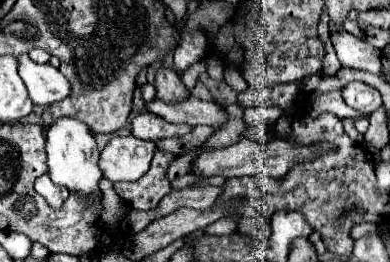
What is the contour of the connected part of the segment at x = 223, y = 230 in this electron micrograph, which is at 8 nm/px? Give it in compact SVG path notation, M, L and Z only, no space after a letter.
M222 218L222 220L218 220L218 222L214 222L214 224L210 224L208 228L206 228L206 234L230 234L230 232L234 232L236 230L236 220L234 218Z

